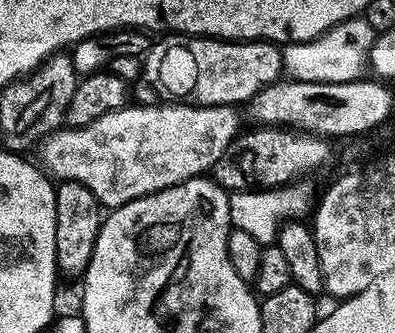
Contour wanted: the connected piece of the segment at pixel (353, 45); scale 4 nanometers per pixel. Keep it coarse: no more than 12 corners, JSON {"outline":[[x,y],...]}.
{"outline":[[345,19],[308,43],[282,47],[291,79],[363,78],[376,33]]}

